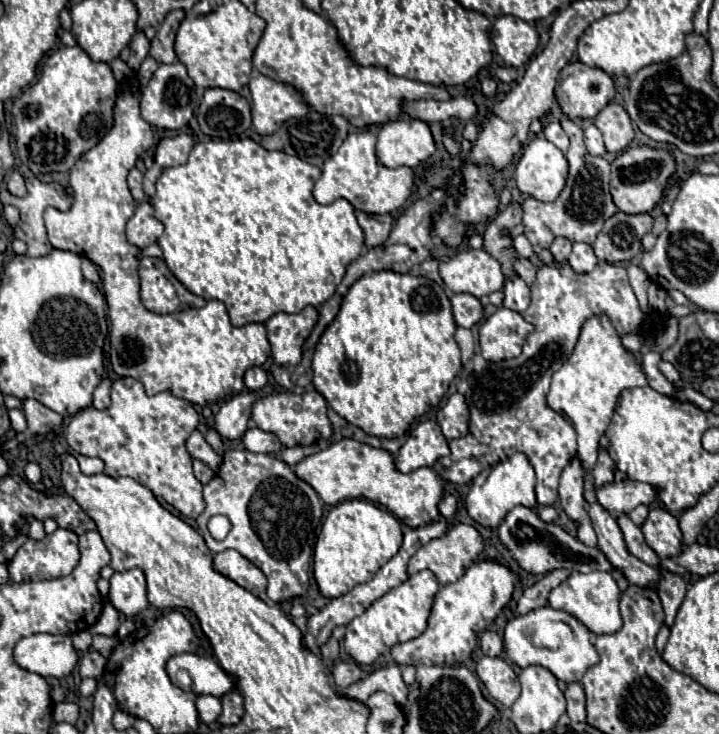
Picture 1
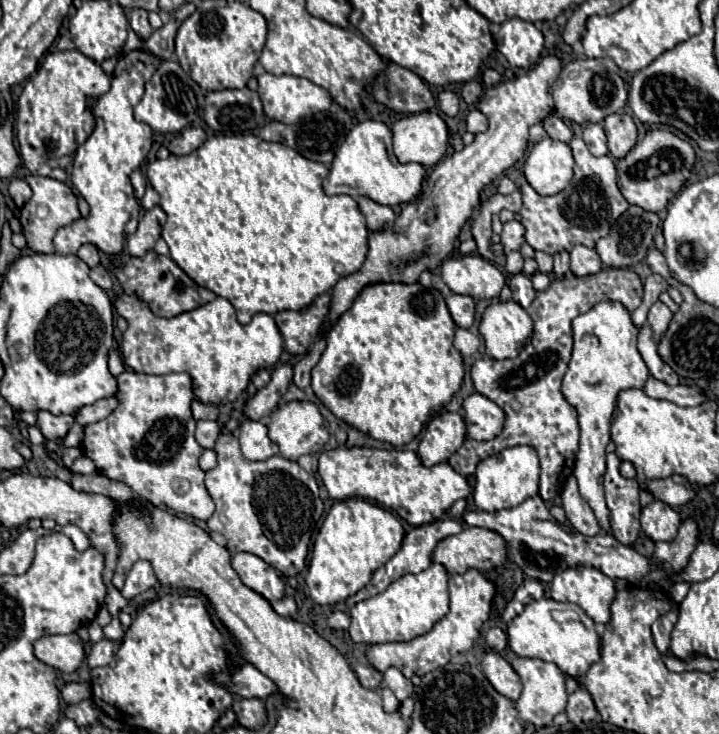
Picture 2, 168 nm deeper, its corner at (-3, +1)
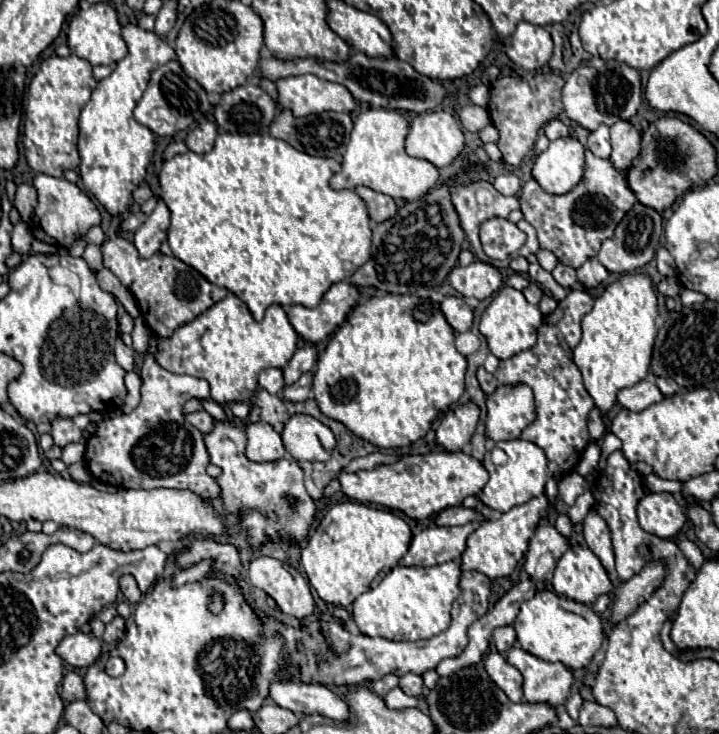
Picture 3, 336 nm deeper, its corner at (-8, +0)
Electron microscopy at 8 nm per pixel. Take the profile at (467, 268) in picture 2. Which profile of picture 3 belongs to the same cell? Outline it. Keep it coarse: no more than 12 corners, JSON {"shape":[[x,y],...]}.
{"shape":[[483,261],[453,267],[451,285],[463,297],[485,299],[503,285]]}

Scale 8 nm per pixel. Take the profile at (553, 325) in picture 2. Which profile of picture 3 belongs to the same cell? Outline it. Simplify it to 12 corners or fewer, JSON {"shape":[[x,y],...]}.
{"shape":[[571,289],[543,319],[533,349],[477,371],[489,395],[527,383],[551,475],[567,475],[589,445],[595,401],[573,361],[593,307]]}

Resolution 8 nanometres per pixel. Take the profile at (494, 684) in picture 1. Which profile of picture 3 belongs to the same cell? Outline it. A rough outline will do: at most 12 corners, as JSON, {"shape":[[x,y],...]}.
{"shape":[[499,653],[485,657],[485,671],[513,703],[523,699],[523,677]]}

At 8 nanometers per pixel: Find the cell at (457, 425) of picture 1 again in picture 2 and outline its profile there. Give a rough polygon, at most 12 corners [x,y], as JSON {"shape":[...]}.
{"shape":[[474,392],[464,404],[466,438],[500,434],[504,414]]}

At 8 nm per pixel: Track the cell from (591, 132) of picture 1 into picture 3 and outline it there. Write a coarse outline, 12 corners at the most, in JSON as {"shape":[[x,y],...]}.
{"shape":[[609,127],[589,133],[587,149],[597,157],[611,155]]}

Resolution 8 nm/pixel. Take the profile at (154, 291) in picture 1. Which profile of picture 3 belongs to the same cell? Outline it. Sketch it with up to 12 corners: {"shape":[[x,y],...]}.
{"shape":[[103,241],[105,267],[159,339],[229,293],[177,257]]}

